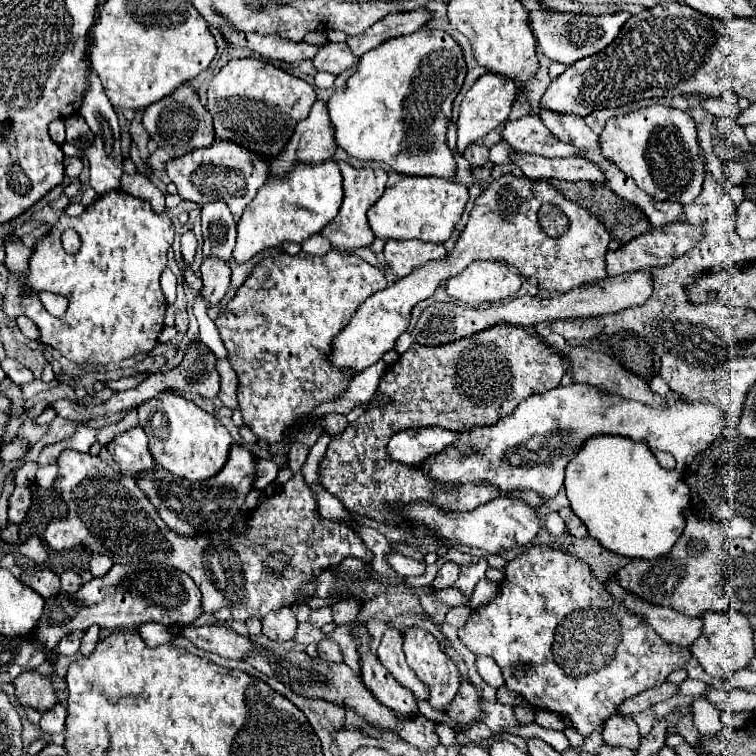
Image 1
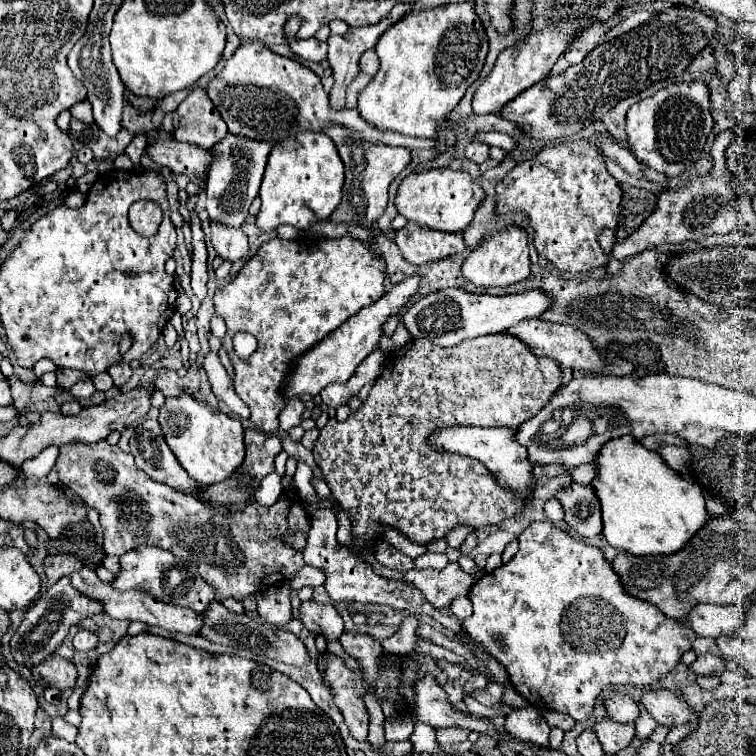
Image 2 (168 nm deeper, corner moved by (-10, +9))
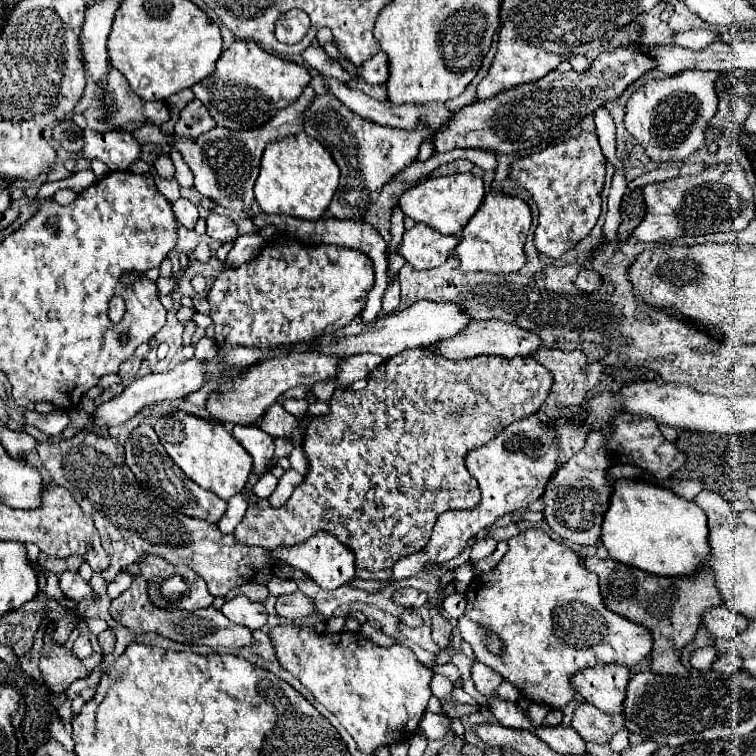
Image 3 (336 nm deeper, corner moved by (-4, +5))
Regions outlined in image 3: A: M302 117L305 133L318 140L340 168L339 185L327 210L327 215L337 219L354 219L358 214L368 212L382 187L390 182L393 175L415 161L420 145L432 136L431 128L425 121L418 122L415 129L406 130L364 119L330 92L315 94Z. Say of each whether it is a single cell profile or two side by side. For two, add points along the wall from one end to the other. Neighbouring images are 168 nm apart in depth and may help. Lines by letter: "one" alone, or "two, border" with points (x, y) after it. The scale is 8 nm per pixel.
A: one

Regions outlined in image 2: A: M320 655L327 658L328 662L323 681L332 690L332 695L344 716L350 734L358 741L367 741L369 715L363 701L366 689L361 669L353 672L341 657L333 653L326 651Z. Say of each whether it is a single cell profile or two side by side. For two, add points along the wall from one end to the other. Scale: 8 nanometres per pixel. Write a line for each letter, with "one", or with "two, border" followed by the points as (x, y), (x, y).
A: one

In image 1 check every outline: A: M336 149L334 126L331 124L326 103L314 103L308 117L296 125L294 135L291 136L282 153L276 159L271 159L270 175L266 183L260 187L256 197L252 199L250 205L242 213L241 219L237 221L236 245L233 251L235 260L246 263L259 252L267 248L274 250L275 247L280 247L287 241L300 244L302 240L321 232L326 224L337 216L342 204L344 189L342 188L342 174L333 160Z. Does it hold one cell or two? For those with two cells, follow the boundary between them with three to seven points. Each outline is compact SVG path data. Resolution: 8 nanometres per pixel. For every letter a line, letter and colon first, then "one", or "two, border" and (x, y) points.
A: two, border (332, 159), (324, 159), (315, 164), (298, 160), (282, 176), (270, 175)

